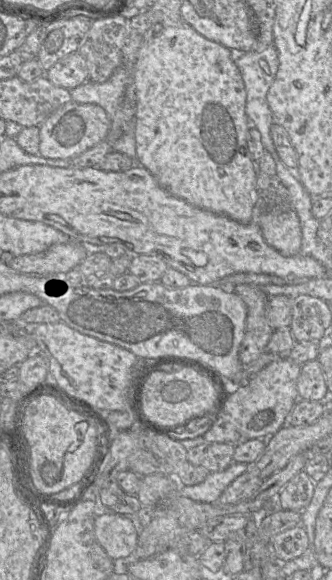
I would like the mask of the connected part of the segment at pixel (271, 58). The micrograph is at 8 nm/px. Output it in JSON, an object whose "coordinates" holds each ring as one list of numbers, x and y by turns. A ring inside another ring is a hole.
{"coordinates":[[269,46,263,51,235,53,235,63,246,90,245,112,249,122,259,131,263,147,274,161,280,160,270,134,273,116,266,99,278,70,278,52]]}

